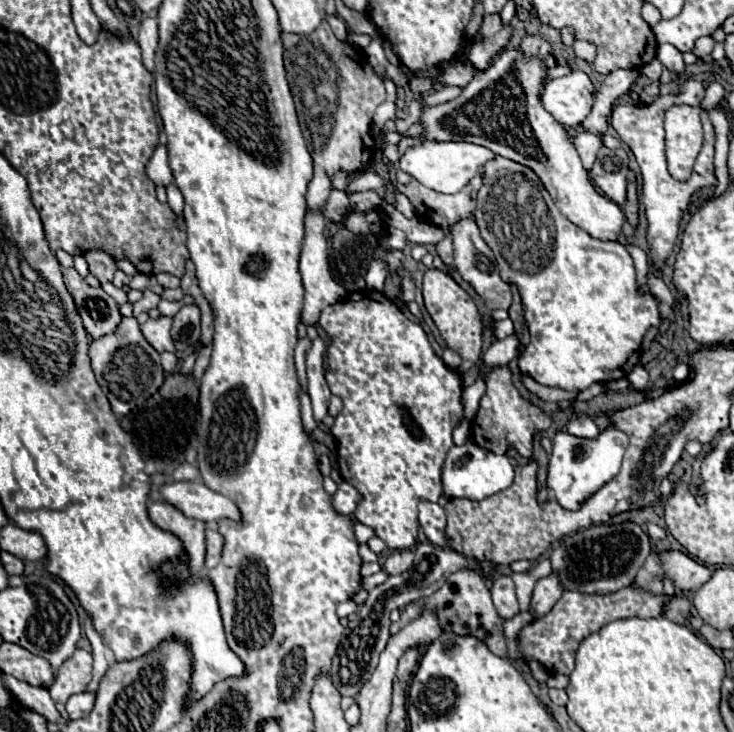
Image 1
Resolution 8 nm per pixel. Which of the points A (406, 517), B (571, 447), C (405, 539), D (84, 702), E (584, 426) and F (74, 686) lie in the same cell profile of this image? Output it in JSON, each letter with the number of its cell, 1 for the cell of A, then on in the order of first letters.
{"A":1,"B":2,"C":1,"D":3,"E":4,"F":5}

